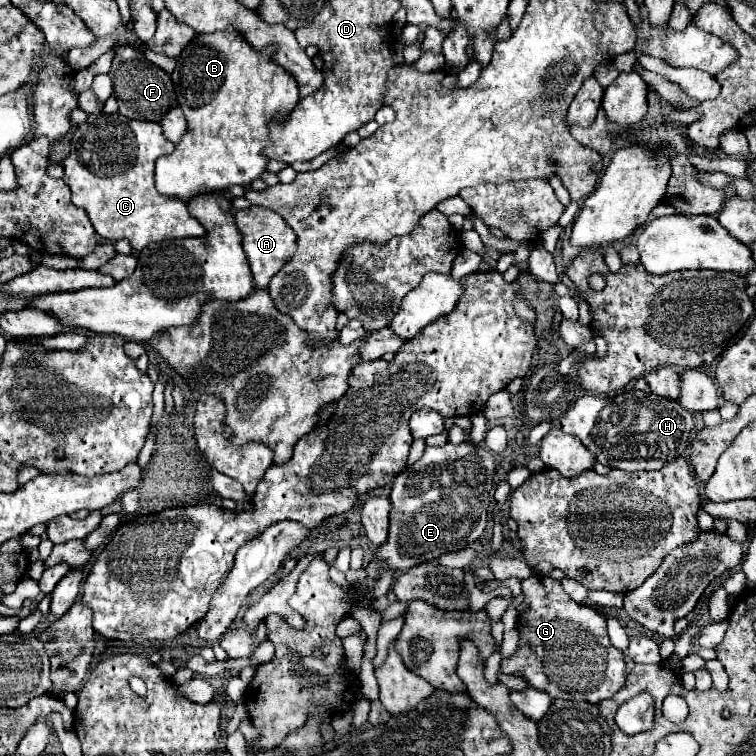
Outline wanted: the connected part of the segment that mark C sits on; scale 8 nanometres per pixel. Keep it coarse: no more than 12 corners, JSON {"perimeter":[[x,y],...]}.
{"perimeter":[[89,115],[63,161],[73,205],[101,239],[201,237],[165,201],[159,123]]}

